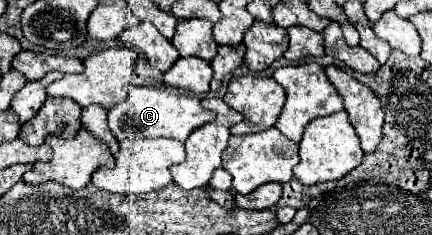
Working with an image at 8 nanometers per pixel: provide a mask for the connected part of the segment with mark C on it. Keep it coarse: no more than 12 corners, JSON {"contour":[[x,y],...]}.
{"contour":[[133,87],[109,109],[127,137],[185,141],[213,121],[195,95]]}

